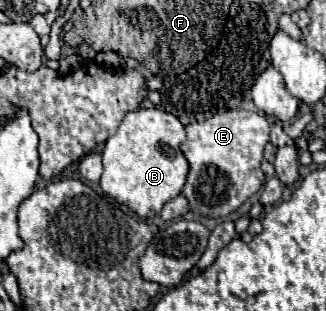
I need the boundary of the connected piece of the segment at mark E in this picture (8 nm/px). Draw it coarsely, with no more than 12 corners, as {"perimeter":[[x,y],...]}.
{"perimeter":[[246,110],[188,124],[182,194],[226,218],[266,182],[270,126]]}

